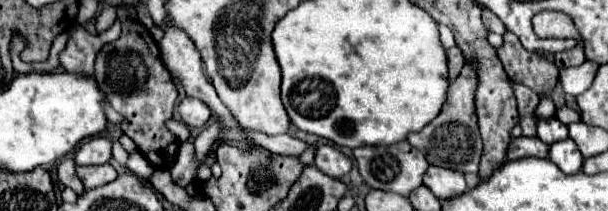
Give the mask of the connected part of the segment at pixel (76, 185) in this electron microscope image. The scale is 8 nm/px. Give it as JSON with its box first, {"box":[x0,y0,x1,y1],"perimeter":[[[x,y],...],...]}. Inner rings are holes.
{"box":[58,157,84,195],"perimeter":[[[66,157],[64,161],[58,163],[58,181],[64,185],[64,187],[70,187],[76,195],[82,195],[84,187],[82,187],[82,181],[76,177],[76,171],[74,171],[76,163],[72,157]]]}

